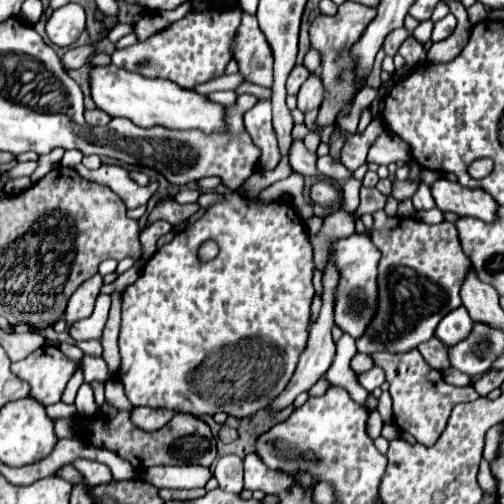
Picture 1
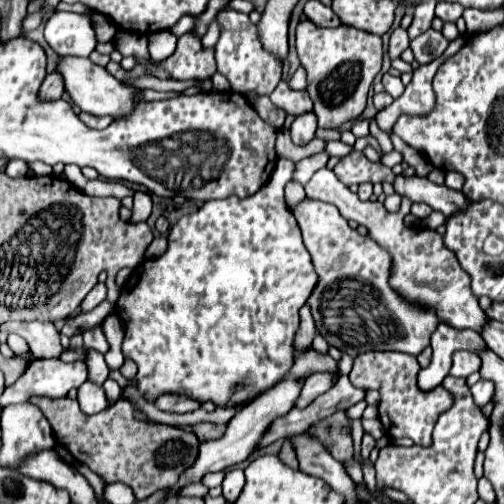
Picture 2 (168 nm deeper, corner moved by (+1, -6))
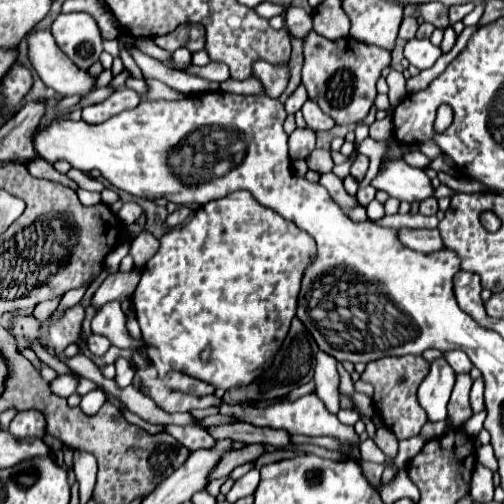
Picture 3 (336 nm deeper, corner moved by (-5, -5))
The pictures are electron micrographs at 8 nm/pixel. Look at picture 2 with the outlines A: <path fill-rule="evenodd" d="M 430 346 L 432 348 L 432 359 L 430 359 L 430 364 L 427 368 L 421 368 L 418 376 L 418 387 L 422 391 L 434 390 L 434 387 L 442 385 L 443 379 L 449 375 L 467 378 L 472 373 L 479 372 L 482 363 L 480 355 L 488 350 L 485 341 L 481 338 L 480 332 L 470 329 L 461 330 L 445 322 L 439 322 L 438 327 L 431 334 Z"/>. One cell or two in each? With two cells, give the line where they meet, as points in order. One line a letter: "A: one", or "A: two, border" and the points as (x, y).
A: two, border (479, 356), (471, 350), (457, 350), (451, 356), (449, 374)

